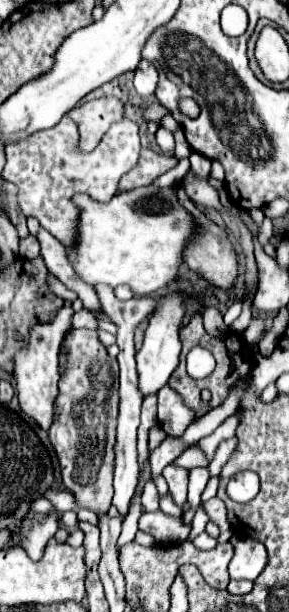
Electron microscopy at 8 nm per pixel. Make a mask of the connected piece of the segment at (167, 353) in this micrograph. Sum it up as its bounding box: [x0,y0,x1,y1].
[137,291,185,399]

